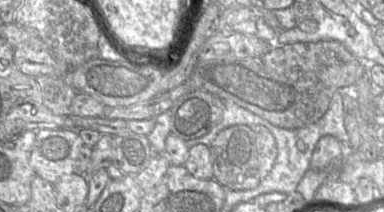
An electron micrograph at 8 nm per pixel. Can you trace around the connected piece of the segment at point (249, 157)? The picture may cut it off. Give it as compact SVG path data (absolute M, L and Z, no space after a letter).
M235 125L222 130L209 146L209 150L212 159L213 179L226 190L252 190L260 184L256 138L251 127Z

